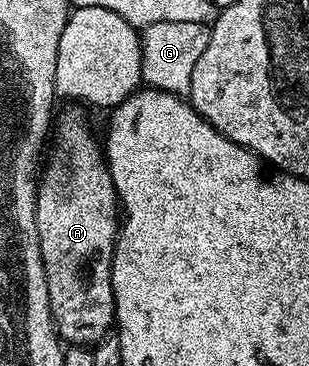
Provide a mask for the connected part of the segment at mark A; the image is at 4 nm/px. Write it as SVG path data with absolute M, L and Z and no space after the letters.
M69 105L61 116L56 116L55 131L57 127L57 144L53 147L53 156L49 159L49 164L45 167L45 172L40 172L37 183L37 232L39 233L39 249L43 257L43 269L47 277L47 293L49 294L49 304L53 314L53 323L57 327L57 333L62 340L69 345L96 345L110 334L115 323L115 312L113 310L113 282L111 273L113 272L113 244L117 242L119 234L119 200L117 191L113 187L113 178L109 172L108 162L103 154L99 139L89 132L89 123L85 120L85 115L80 106Z

